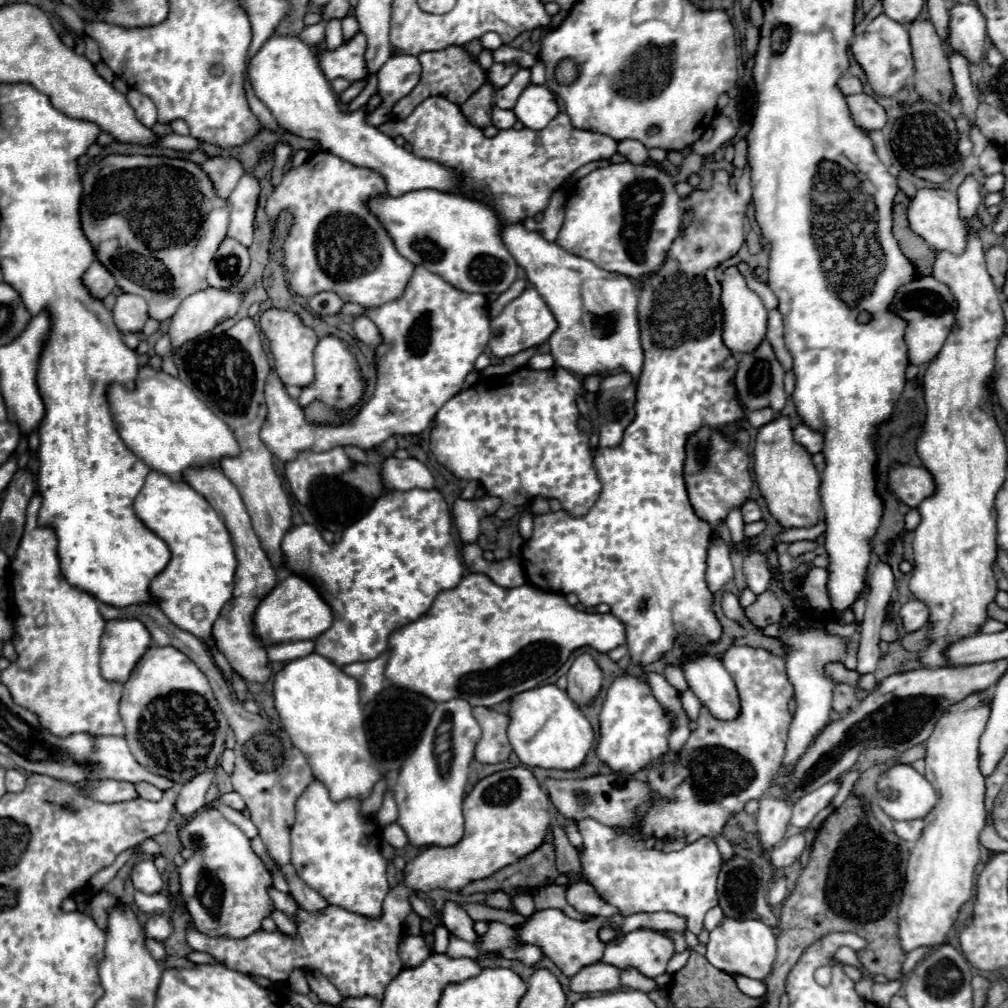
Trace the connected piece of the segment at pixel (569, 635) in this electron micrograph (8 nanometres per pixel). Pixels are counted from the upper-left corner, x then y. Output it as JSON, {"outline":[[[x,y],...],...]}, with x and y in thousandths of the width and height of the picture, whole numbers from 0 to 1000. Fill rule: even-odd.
{"outline":[[[464,568],[458,572],[454,582],[437,586],[425,608],[387,628],[387,652],[381,670],[387,680],[417,688],[431,697],[456,691],[468,701],[488,701],[502,695],[508,688],[536,680],[540,672],[546,672],[550,666],[554,666],[573,642],[585,640],[595,648],[603,648],[619,638],[619,618],[607,608],[579,608],[563,600],[560,590],[536,586],[528,580],[500,584],[488,578],[482,570]]]}

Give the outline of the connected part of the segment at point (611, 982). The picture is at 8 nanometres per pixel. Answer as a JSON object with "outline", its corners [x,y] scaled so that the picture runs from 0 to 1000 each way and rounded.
{"outline":[[[603,955],[583,957],[565,971],[565,981],[571,985],[601,985],[613,979],[615,979],[615,961]]]}

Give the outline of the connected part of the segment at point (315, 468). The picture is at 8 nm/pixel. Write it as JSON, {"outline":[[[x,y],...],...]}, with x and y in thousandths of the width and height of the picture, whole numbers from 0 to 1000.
{"outline":[[[331,443],[321,449],[313,449],[310,445],[296,449],[294,455],[282,459],[282,469],[292,493],[306,501],[308,497],[308,481],[313,473],[319,471],[339,471],[351,463],[351,457],[343,451],[341,443]]]}

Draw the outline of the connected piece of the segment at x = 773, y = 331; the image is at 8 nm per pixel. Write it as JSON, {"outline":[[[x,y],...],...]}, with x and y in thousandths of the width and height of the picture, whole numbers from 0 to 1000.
{"outline":[[[772,307],[762,309],[762,330],[760,336],[766,340],[770,354],[774,354],[774,360],[778,362],[778,366],[786,364],[786,352],[778,342],[778,324],[776,324],[776,313]]]}

